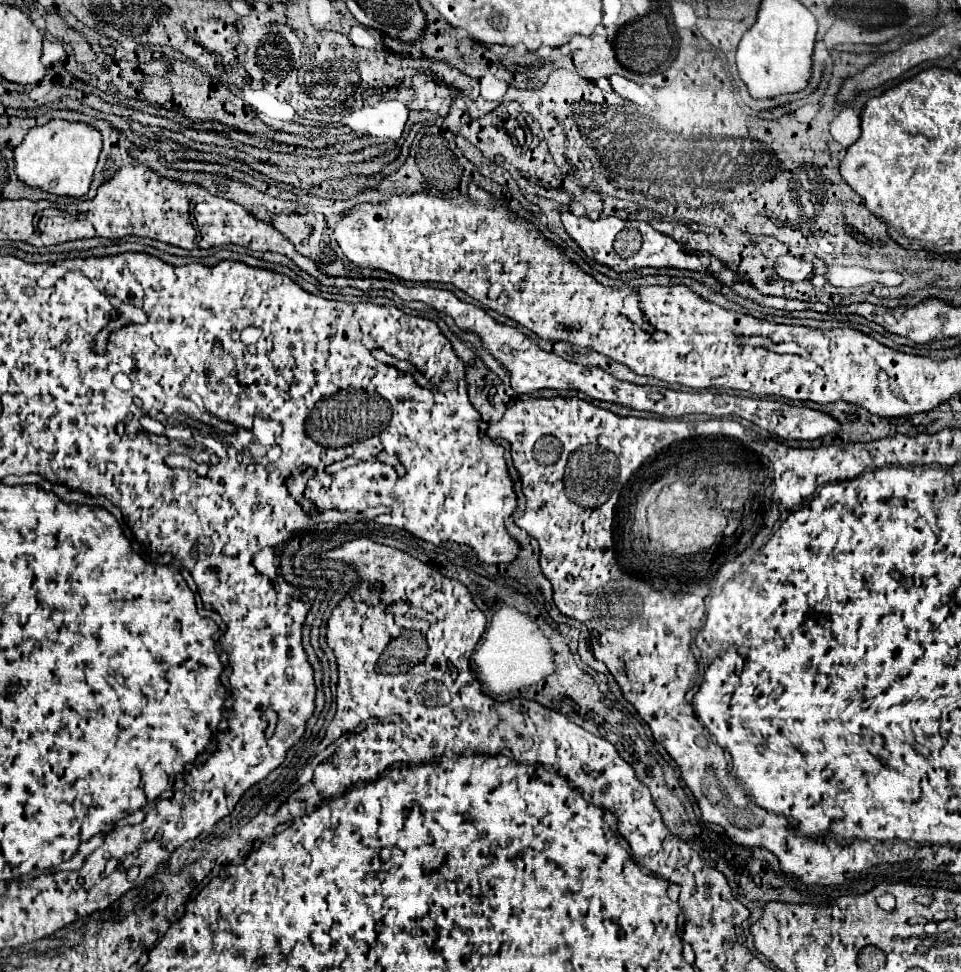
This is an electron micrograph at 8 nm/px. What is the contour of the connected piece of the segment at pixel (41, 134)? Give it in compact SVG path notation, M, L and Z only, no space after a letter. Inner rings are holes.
M51 120L45 126L31 128L23 142L13 148L17 178L37 190L55 196L81 198L89 192L93 170L101 154L101 134L81 122Z

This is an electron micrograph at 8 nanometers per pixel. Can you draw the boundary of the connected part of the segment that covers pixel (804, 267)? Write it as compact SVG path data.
M779 256L775 260L775 272L779 278L783 280L791 280L791 282L801 282L801 280L809 280L813 276L813 266L809 262L805 262L803 258L793 258L793 256Z

